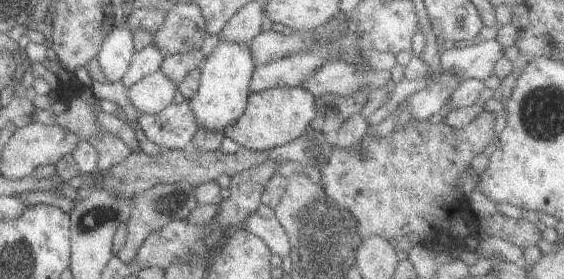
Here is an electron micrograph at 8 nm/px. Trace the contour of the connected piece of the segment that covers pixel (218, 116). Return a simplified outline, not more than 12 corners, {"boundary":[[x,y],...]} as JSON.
{"boundary":[[222,40],[198,63],[196,126],[224,130],[244,112],[248,43]]}

